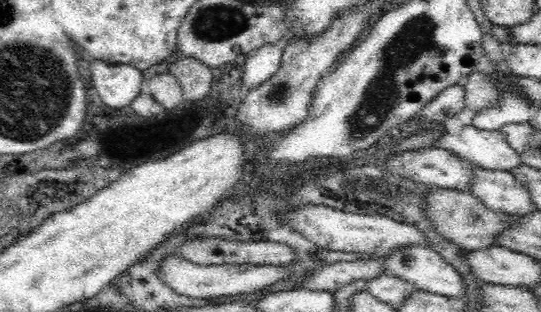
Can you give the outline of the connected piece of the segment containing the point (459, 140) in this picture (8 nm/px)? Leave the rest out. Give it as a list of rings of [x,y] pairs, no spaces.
[[[474,125],[463,126],[458,134],[445,131],[432,146],[488,170],[512,170],[521,163],[520,155],[506,144],[500,131],[480,130]]]

